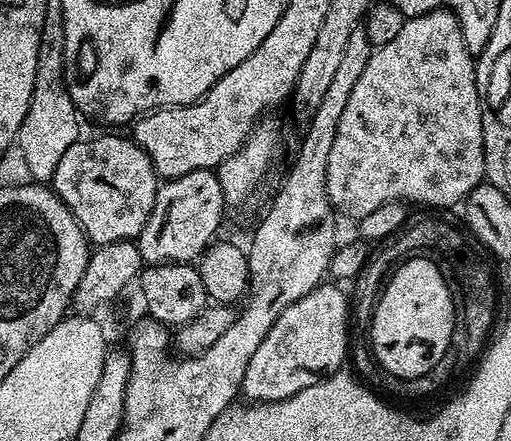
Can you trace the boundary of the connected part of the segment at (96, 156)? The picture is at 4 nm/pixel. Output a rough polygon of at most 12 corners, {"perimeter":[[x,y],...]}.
{"perimeter":[[81,137],[51,189],[93,247],[139,239],[158,175],[131,137]]}

